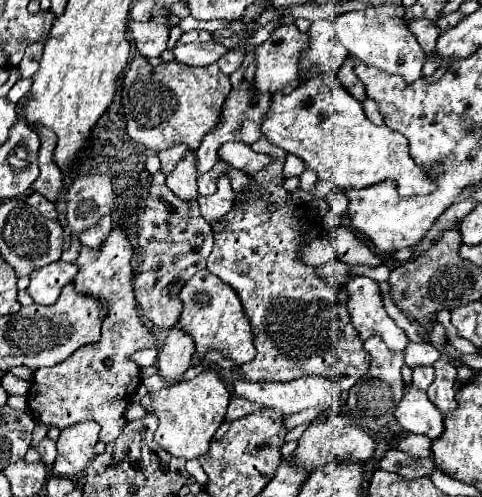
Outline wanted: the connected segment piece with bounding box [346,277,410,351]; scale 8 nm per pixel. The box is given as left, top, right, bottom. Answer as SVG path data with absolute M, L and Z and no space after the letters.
M354 277L348 281L346 289L348 313L362 341L370 339L372 335L380 335L384 337L384 343L396 351L402 351L410 343L406 333L388 317L376 281L368 277Z

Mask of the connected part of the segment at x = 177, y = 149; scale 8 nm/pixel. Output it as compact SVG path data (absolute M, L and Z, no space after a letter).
M174 145L172 149L164 149L164 151L160 151L160 153L158 153L158 159L162 161L162 171L164 171L166 175L172 173L172 169L178 165L180 157L182 157L186 151L188 151L186 145Z

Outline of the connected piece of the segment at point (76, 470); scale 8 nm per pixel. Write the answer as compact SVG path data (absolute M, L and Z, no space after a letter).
M82 421L62 429L58 437L58 455L54 461L54 471L60 477L82 481L84 469L94 457L98 431L100 425L96 425L96 421Z

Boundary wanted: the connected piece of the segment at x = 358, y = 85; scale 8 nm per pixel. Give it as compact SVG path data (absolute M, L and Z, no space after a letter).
M346 59L344 61L344 65L338 71L338 79L342 81L342 85L348 89L348 93L354 99L358 99L358 101L364 101L366 99L366 89L364 89L362 81L354 73L354 59Z

